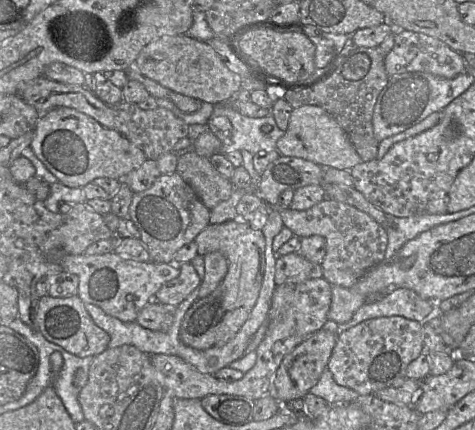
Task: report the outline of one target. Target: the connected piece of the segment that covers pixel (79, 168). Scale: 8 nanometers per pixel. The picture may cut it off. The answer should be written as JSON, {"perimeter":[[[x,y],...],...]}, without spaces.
{"perimeter":[[[68,107],[41,114],[30,147],[58,182],[69,188],[83,188],[97,178],[121,180],[146,160],[143,151],[119,132],[108,130],[92,117]]]}

